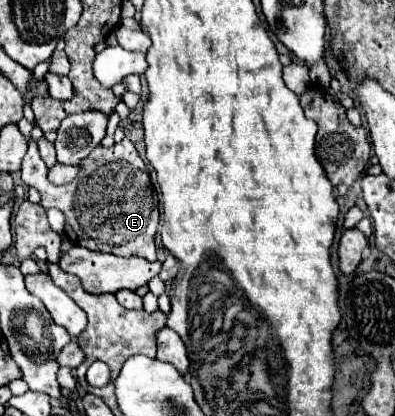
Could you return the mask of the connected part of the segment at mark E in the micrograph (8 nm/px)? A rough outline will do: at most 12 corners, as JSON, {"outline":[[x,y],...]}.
{"outline":[[128,139],[56,187],[36,141],[22,181],[74,245],[156,259],[158,199]]}

